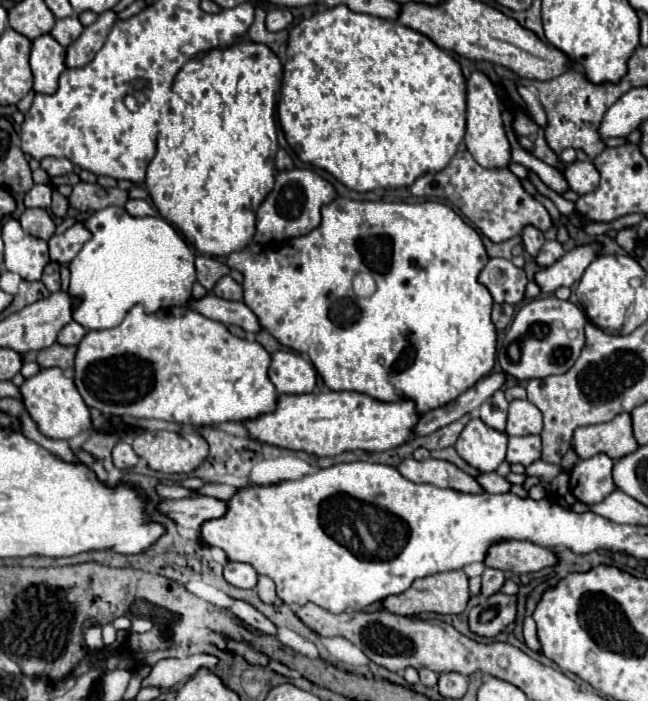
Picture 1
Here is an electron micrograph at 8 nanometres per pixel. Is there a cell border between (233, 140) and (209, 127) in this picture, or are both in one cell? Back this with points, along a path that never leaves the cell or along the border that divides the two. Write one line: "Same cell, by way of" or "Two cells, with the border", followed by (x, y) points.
Same cell, by way of (232, 141)

